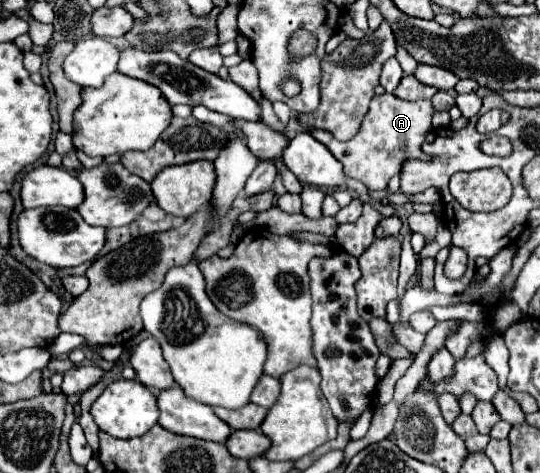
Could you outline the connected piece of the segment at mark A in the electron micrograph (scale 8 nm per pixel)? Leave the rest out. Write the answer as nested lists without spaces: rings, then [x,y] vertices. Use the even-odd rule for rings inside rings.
[[[383,93],[371,99],[363,125],[351,141],[337,141],[329,131],[323,131],[323,129],[311,129],[311,133],[325,147],[329,147],[333,155],[337,155],[337,161],[343,165],[343,171],[347,177],[361,181],[369,191],[381,191],[381,189],[387,189],[389,179],[399,173],[403,161],[423,159],[421,143],[431,131],[433,113],[435,109],[429,99],[411,103],[411,101],[401,101],[391,93]]]

